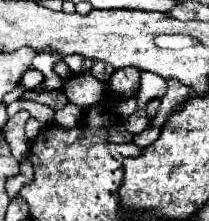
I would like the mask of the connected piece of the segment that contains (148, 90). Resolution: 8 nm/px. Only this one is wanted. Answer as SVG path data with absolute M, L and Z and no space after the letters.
M142 73L136 109L146 109L146 105L152 99L162 99L164 97L164 91L166 91L166 79L164 77L152 75L152 73Z

